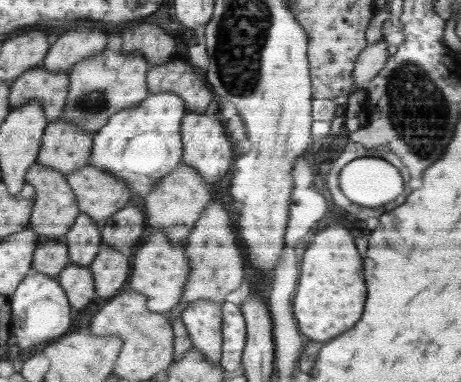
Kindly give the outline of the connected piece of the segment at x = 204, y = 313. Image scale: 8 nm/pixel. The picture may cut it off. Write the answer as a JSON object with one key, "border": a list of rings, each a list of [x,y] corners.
{"border":[[[209,299],[187,303],[181,320],[187,328],[193,348],[202,351],[205,359],[220,363],[222,356],[222,304]]]}

